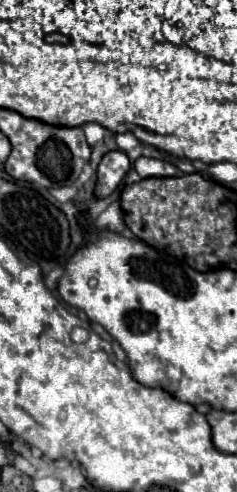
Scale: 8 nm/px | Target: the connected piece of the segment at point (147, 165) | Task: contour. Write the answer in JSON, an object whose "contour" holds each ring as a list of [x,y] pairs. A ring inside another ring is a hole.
{"contour":[[[138,158],[134,164],[140,178],[152,178],[152,176],[178,176],[178,168],[170,162],[156,160],[156,158]]]}

